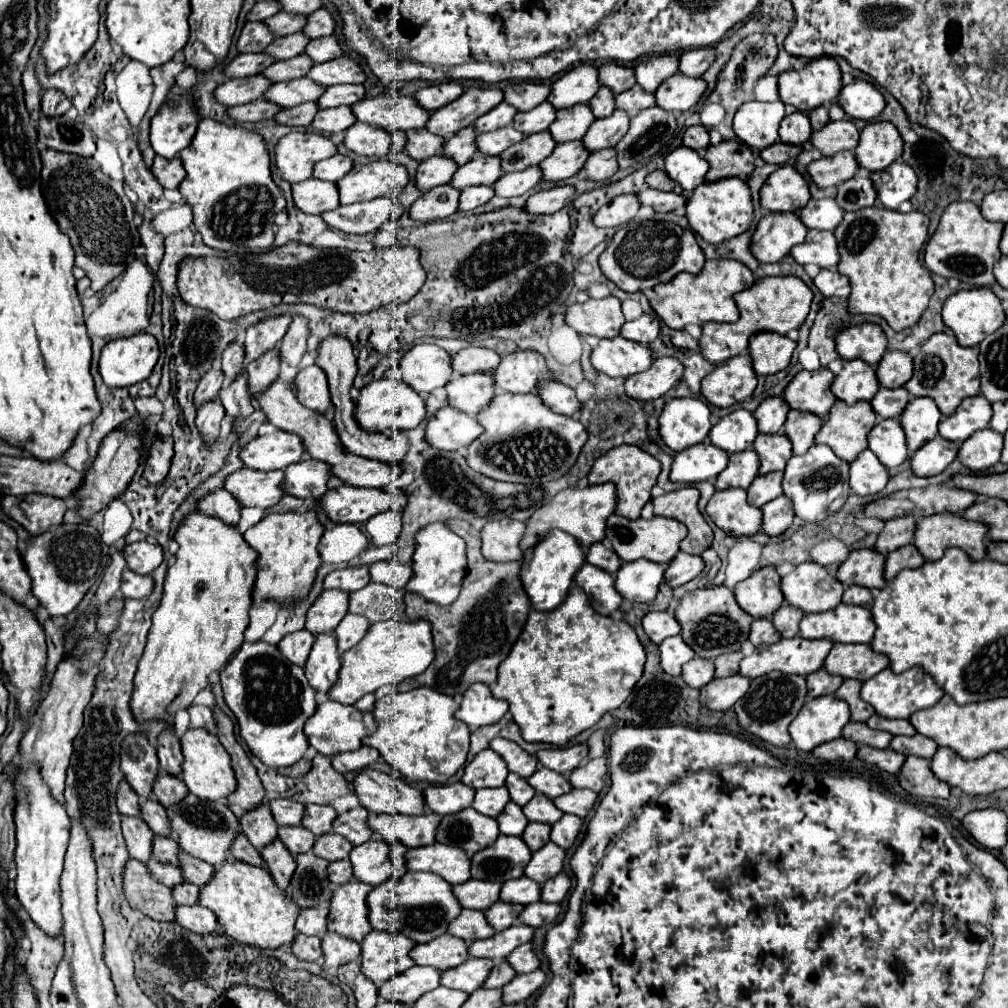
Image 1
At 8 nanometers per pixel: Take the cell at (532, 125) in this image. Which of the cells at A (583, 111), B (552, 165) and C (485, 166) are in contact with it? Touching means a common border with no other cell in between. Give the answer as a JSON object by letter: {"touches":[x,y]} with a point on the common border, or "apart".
{"A":{"touches":[553,121]},"B":"apart","C":"apart"}

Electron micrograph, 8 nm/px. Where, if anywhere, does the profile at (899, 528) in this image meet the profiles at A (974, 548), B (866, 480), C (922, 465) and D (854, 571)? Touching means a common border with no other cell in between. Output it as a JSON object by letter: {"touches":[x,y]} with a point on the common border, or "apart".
{"A":{"touches":[914,530]},"B":"apart","C":"apart","D":{"touches":[879,553]}}

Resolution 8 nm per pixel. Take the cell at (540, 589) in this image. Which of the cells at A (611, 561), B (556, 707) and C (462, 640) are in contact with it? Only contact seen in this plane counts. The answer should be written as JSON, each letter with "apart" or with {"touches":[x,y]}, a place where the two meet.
{"A":{"touches":[584,555]},"B":{"touches":[555,607]},"C":{"touches":[523,586]}}

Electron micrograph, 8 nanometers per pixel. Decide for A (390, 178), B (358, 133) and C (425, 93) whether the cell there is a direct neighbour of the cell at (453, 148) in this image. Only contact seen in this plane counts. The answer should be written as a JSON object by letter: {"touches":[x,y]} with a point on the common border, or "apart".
{"A":"apart","B":"apart","C":"apart"}

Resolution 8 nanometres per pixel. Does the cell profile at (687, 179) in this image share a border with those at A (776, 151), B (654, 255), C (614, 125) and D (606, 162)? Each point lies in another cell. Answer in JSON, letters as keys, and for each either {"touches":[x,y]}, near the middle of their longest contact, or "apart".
{"A":"apart","B":"apart","C":"apart","D":"apart"}

